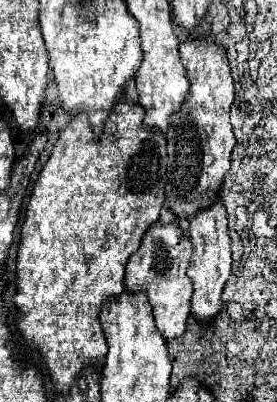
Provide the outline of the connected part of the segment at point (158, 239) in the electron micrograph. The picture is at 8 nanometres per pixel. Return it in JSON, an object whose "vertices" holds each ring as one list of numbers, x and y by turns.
{"vertices":[[155,223,147,229,139,251,127,263,125,269,125,289,135,295,139,291,147,293,147,299,153,307,153,317,157,329,167,341,173,341,185,333,187,319,189,319,189,303,193,295,193,285,185,275,189,261,191,261,191,241,185,237,183,229,175,223]]}

